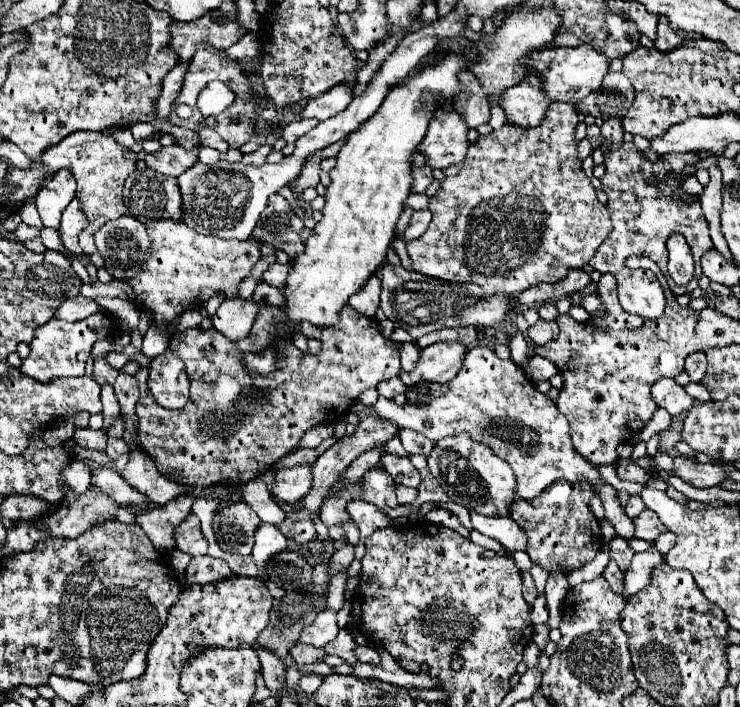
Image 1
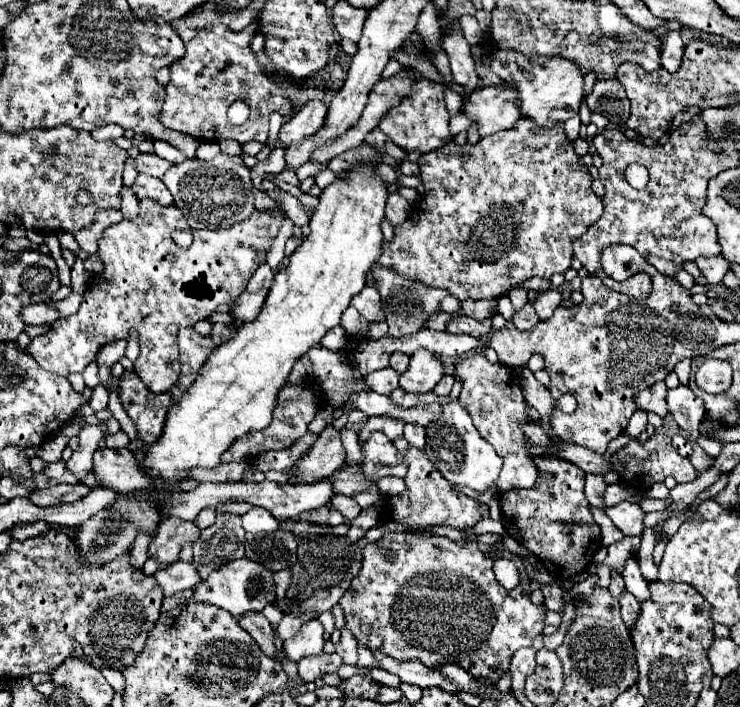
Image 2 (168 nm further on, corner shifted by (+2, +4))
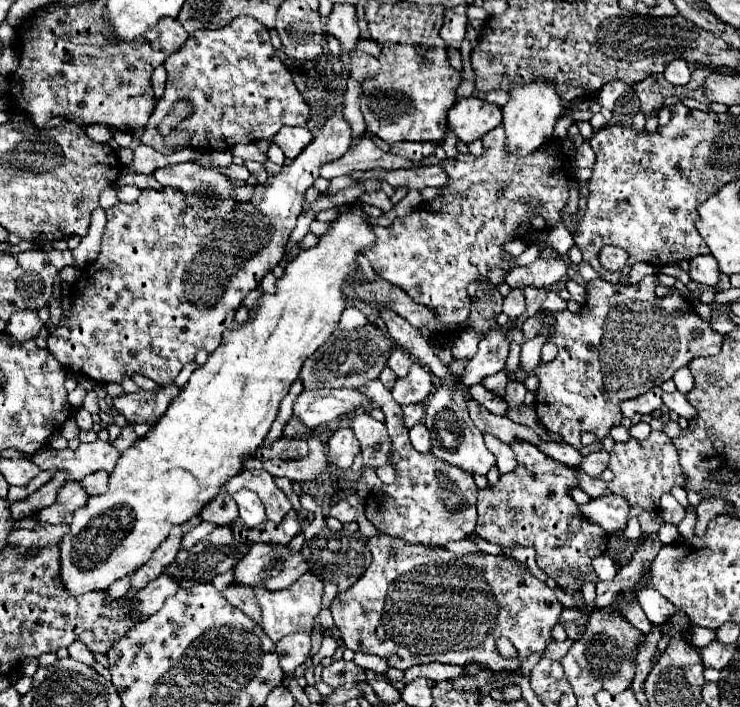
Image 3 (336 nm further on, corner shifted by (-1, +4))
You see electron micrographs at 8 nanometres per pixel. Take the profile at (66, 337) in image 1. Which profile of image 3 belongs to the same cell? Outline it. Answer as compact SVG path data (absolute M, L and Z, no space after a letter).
M333 115L331 119L325 121L323 129L317 131L319 137L315 137L307 147L305 151L291 163L291 165L283 165L283 169L277 173L277 175L271 175L263 185L255 185L255 191L251 195L251 199L247 203L237 203L237 211L221 217L221 219L201 219L195 215L195 211L185 203L185 195L183 191L177 191L173 187L163 187L161 191L155 191L155 189L143 189L139 199L135 203L117 203L115 207L109 207L107 209L107 225L105 225L105 231L103 231L103 243L101 243L101 253L99 257L81 271L79 279L75 281L75 287L73 287L73 303L71 303L71 309L77 309L71 311L71 315L53 331L53 335L49 337L49 351L53 353L53 357L63 365L67 367L69 371L75 371L75 373L83 373L85 377L97 381L97 383L121 383L121 379L125 377L133 377L133 375L143 375L151 381L155 381L157 385L169 385L173 383L173 379L179 375L179 371L183 369L185 363L191 363L197 355L199 349L205 349L207 353L213 353L219 345L221 345L221 339L223 339L223 331L229 329L233 325L233 317L235 317L235 311L239 309L239 305L243 303L245 295L255 289L261 279L265 277L265 273L273 271L275 265L281 261L283 257L283 251L285 251L285 245L287 245L287 239L291 235L291 231L295 229L295 221L297 221L297 215L301 215L303 211L303 197L305 197L305 191L313 185L313 181L319 177L319 167L333 161L333 159L339 159L341 155L345 155L345 151L349 149L351 145L351 129L349 129L349 123L343 119L343 115Z

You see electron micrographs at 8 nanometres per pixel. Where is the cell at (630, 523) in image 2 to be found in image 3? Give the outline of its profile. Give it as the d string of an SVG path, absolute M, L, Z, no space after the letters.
M601 495L591 499L587 505L579 505L577 513L589 521L601 525L607 533L621 531L627 525L629 503L619 495Z

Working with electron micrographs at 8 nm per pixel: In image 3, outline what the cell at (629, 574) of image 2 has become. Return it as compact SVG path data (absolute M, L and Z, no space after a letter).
M637 589L637 601L643 607L647 619L653 621L653 625L661 627L665 623L665 619L669 619L675 613L673 603L669 603L661 593L653 591L653 589Z

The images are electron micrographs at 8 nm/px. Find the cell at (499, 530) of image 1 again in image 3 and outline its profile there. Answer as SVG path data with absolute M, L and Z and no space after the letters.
M379 379L367 381L359 391L363 395L367 395L369 399L377 401L387 417L385 425L389 429L389 437L393 443L391 445L391 465L395 469L395 483L383 485L379 489L379 493L375 493L375 495L369 493L369 499L365 499L365 517L383 535L397 537L397 539L403 539L405 543L413 543L413 545L421 543L427 547L445 547L449 541L467 539L475 531L475 523L477 523L477 509L475 509L477 485L473 481L473 475L437 459L433 453L419 453L413 449L413 445L409 443L409 429L405 427L405 423L401 419L401 405L395 403L395 399L391 397L391 391L387 391Z

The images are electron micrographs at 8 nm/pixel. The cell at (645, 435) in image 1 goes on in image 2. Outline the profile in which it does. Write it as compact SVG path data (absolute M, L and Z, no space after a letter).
M638 409L632 415L632 419L630 419L628 427L626 427L626 433L632 435L632 437L638 437L642 431L646 431L646 427L648 427L648 413L642 411L642 409Z

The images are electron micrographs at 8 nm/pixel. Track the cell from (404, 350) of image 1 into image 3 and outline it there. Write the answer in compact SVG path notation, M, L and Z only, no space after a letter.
M395 349L393 353L391 353L391 357L389 357L389 361L387 361L387 365L397 373L397 377L405 377L407 373L409 373L409 369L411 369L411 365L413 365L413 359L405 353L405 351L401 351L401 349Z

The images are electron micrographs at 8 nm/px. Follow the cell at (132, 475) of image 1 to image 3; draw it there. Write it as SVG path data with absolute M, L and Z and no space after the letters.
M93 441L93 443L81 443L75 451L61 449L41 449L31 455L31 461L41 469L55 475L57 471L65 471L67 479L81 481L85 475L95 473L99 469L113 471L115 463L119 459L119 451L109 441Z

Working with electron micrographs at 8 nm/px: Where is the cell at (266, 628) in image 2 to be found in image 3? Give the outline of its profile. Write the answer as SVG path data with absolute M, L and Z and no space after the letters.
M229 583L223 591L223 595L229 599L229 603L237 609L241 609L247 617L251 617L255 623L261 625L261 609L255 601L255 593L249 587L237 587L237 583Z

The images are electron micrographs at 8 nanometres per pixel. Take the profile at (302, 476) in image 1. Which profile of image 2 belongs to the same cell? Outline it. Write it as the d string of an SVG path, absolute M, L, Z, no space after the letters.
M326 427L320 437L312 443L312 447L286 471L288 483L296 485L310 485L318 479L330 477L344 465L346 453L340 441L340 433L334 427Z

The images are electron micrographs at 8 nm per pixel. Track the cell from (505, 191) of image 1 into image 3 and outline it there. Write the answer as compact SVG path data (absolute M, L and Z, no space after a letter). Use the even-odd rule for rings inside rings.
M495 127L483 137L483 155L473 157L461 155L455 161L443 161L443 167L447 175L451 177L449 185L443 187L443 195L433 199L427 207L417 209L405 217L397 217L391 227L373 225L373 231L377 235L377 241L373 247L367 247L363 255L369 259L373 271L387 279L389 283L395 283L407 295L433 311L441 325L445 327L443 333L451 335L457 331L463 331L467 327L469 319L469 307L471 299L467 295L469 283L477 281L479 277L487 279L495 287L505 281L505 273L511 269L511 265L505 259L513 259L509 253L501 249L505 241L521 239L527 233L535 231L549 231L553 225L559 223L561 211L567 205L567 183L569 183L569 161L571 157L563 153L563 147L555 143L543 145L537 151L533 151L527 157L509 155L505 151L505 131L503 127ZM505 187L505 193L499 197L499 189Z

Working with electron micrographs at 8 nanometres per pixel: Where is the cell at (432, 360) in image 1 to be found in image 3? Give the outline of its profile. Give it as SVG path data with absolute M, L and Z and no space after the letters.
M413 363L407 377L395 381L391 395L399 405L423 403L431 395L431 387L433 387L431 385L431 373L425 371L419 363Z

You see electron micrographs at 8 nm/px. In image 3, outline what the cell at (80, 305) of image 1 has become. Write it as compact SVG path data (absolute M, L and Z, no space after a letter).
M19 311L9 319L9 327L5 329L5 335L9 335L9 341L27 341L33 339L41 329L37 311Z

